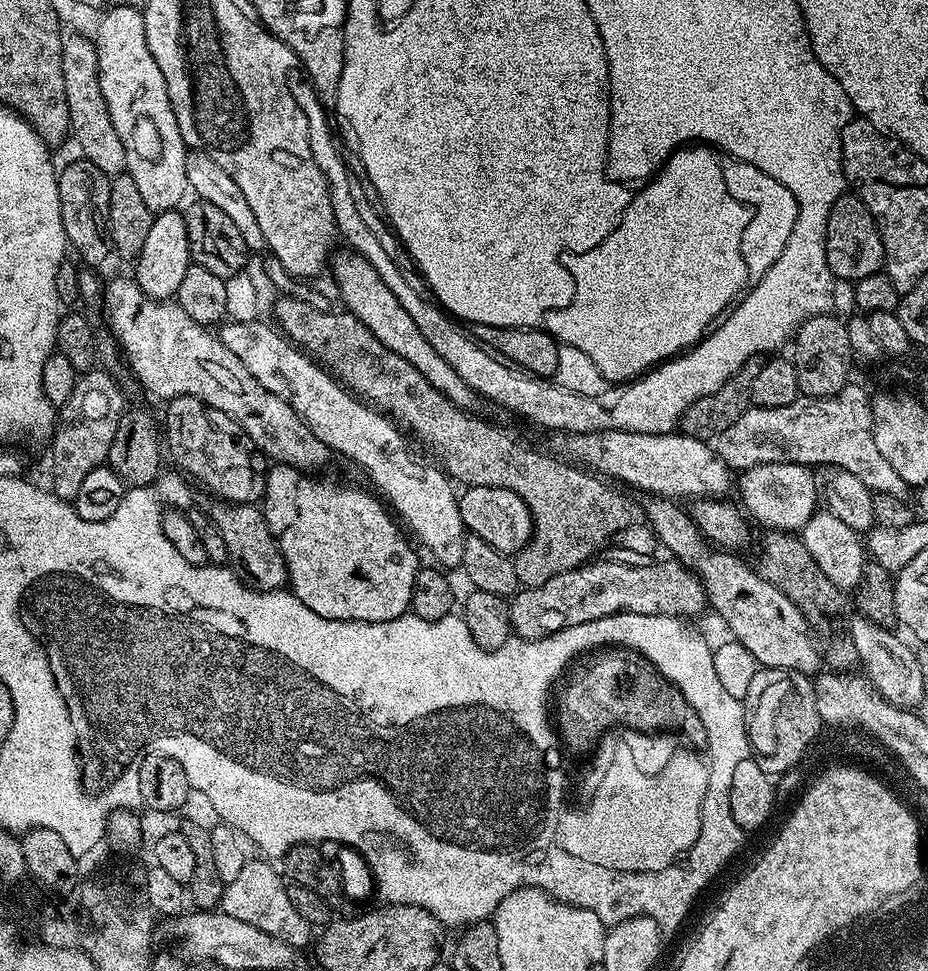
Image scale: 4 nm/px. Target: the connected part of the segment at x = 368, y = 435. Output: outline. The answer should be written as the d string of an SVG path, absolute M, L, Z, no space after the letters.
M259 319L252 321L232 320L225 323L218 332L220 341L226 346L226 350L230 350L238 357L238 362L242 362L242 366L246 366L246 370L250 370L250 374L254 374L254 378L258 378L258 382L262 382L262 386L266 386L266 390L270 390L270 394L278 394L278 398L285 400L329 450L346 456L353 460L358 467L364 468L365 474L384 491L385 497L383 496L383 499L391 505L395 515L403 521L406 528L406 523L408 523L409 529L407 528L407 531L413 537L416 535L420 539L421 545L419 544L419 547L421 549L424 547L437 560L433 561L441 569L459 569L463 562L466 529L462 522L457 493L455 491L452 493L453 481L435 463L432 463L433 465L423 464L408 449L408 444L404 441L405 433L383 411L369 406L363 399L353 395L337 377L325 371L311 355L301 351L297 345L293 344L283 332L277 330L271 323L269 323L270 325L260 323Z

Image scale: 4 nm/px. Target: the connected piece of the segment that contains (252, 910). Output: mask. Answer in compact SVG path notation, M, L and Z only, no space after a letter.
M252 858L238 873L238 878L224 886L224 893L220 899L219 911L230 914L230 918L238 918L241 922L248 922L258 930L264 930L274 938L286 942L297 950L311 945L314 940L314 928L294 910L288 897L286 880L279 871L271 868L269 861L264 858Z

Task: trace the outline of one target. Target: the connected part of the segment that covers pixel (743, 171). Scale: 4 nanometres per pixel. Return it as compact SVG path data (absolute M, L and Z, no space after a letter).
M728 158L721 163L720 169L726 182L726 190L730 190L730 194L738 198L738 202L752 207L750 222L746 230L742 230L742 262L746 262L749 281L761 280L766 270L770 270L770 266L778 262L782 250L786 250L786 242L790 238L790 230L794 230L800 207L789 188L770 178L770 174L758 170L758 166L750 166L750 162Z

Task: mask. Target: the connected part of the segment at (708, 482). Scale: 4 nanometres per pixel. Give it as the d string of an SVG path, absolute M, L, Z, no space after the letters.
M618 430L577 432L569 440L572 441L568 444L568 452L573 456L569 457L577 465L595 470L601 477L622 480L629 484L626 485L629 489L641 488L644 494L665 498L724 498L729 495L728 487L734 484L728 465L720 461L705 441L676 430L662 434Z

